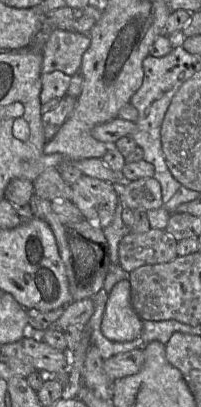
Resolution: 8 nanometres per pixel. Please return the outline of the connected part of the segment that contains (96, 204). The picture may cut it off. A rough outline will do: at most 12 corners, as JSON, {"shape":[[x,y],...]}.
{"shape":[[83,174],[70,187],[86,221],[111,224],[117,185]]}

